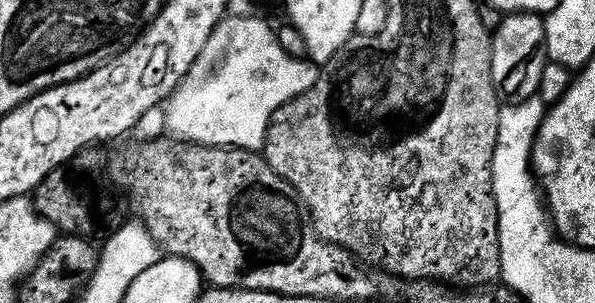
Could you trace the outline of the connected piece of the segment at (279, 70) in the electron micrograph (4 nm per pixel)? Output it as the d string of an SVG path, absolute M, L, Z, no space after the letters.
M230 18L221 26L223 55L219 63L212 70L204 64L196 65L167 99L166 133L172 139L204 148L226 146L258 151L276 108L308 90L316 75L299 74L302 64L283 51L269 23L259 18Z

